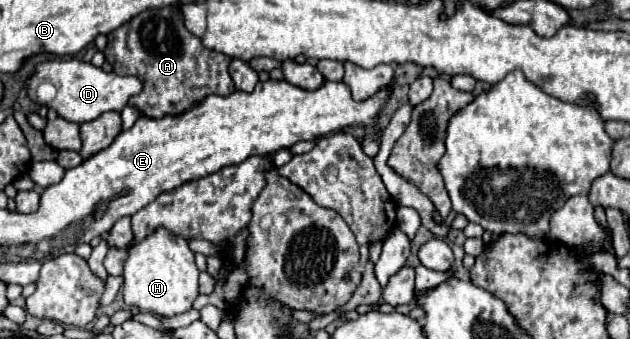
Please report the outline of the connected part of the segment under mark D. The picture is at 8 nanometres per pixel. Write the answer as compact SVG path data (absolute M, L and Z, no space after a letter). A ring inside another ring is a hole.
M69 58L69 60L49 60L37 66L35 76L29 78L29 98L37 100L37 88L49 82L57 88L55 98L49 102L49 106L53 110L57 110L57 114L69 122L91 122L97 120L101 114L105 112L121 112L129 98L139 94L143 90L143 84L139 78L135 76L119 76L115 72L103 72L101 68L87 64L83 60L77 58Z

